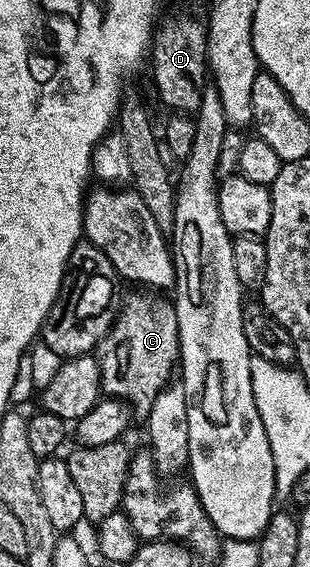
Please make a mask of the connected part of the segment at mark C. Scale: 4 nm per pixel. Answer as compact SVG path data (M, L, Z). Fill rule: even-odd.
M149 296L141 302L145 310L125 310L118 313L117 320L109 330L109 335L97 345L95 357L101 369L101 389L110 399L120 399L128 405L134 419L148 419L155 396L163 392L174 381L179 366L181 345L179 344L179 324L177 308L165 296Z

